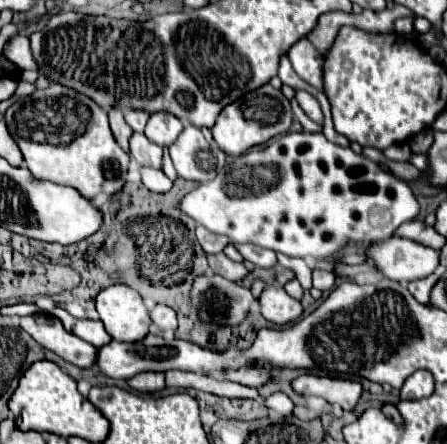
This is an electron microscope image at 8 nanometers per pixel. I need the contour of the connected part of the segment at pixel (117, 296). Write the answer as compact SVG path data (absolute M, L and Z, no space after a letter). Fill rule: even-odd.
M126 284L104 288L96 296L96 310L106 332L120 342L136 342L138 338L144 338L152 324L140 294Z

